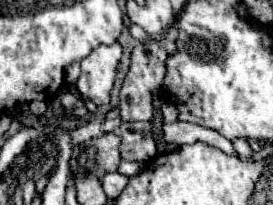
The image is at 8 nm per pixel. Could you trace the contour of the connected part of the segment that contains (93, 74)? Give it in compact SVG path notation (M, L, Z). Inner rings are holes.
M97 46L83 62L77 90L83 98L93 100L97 106L105 106L111 100L115 76L119 72L121 46Z

